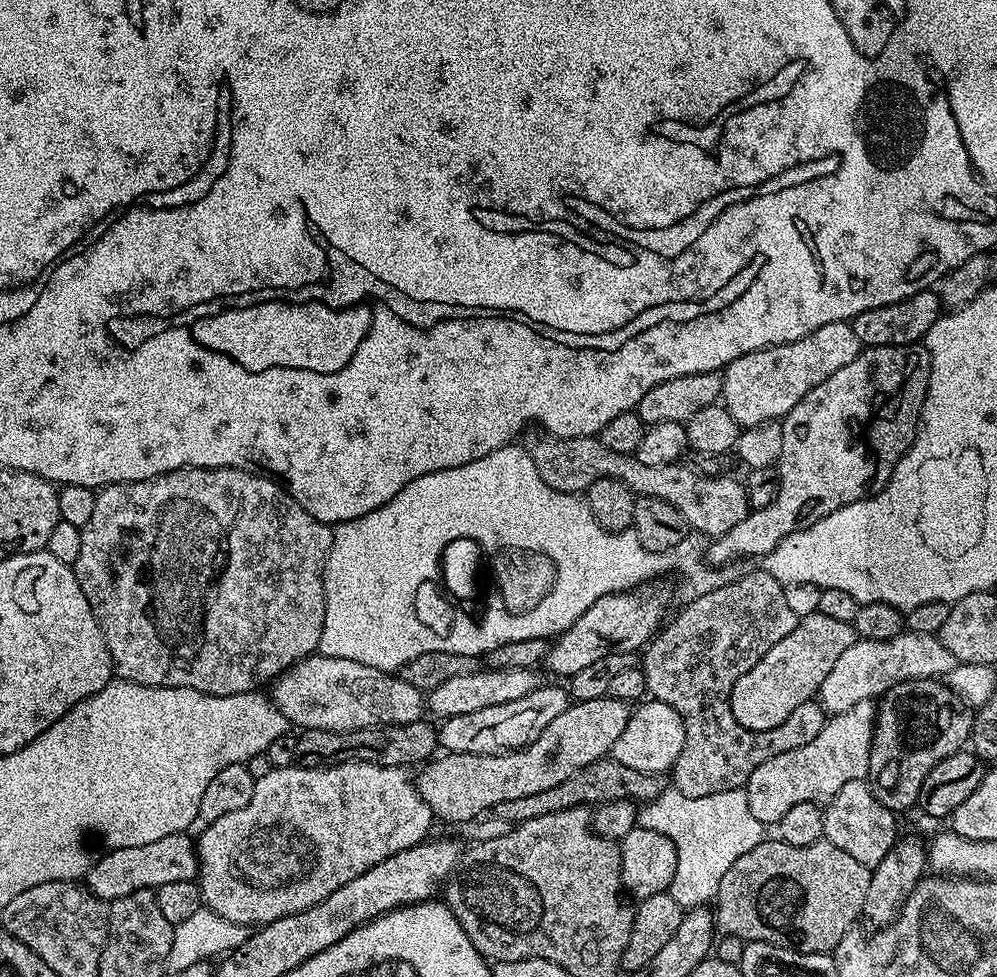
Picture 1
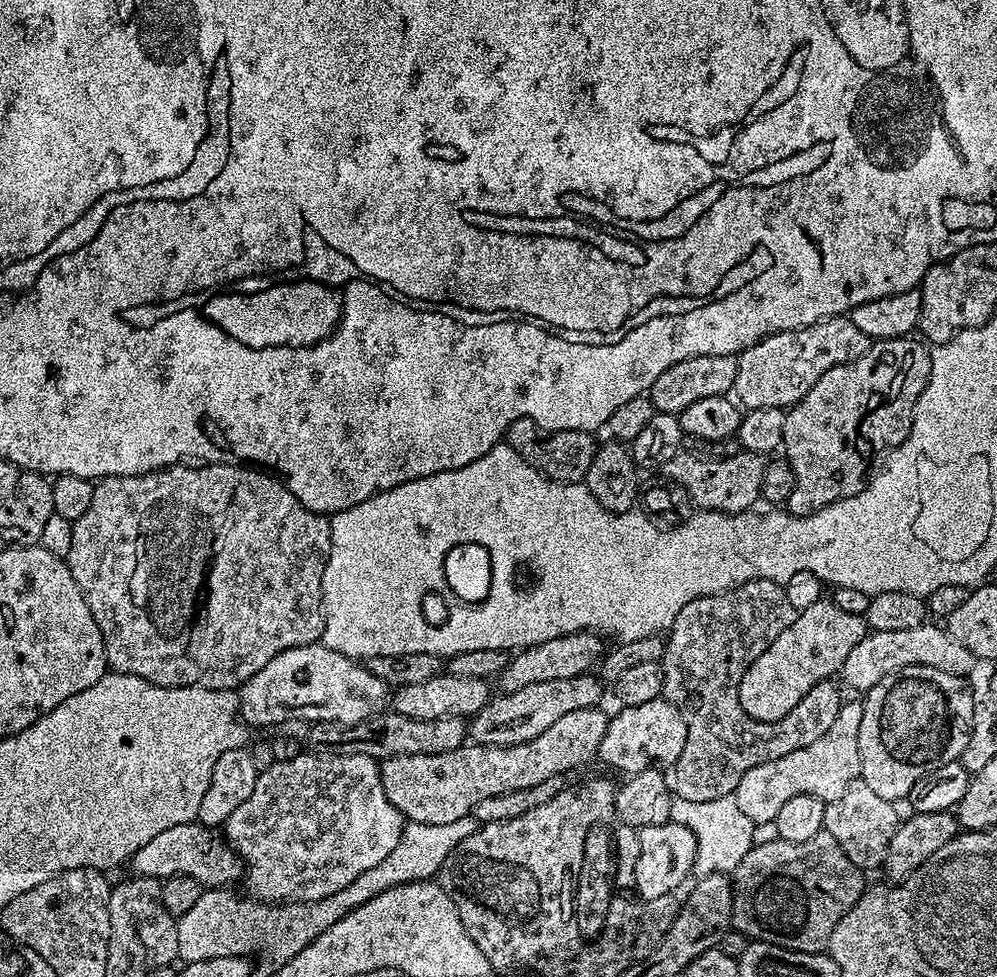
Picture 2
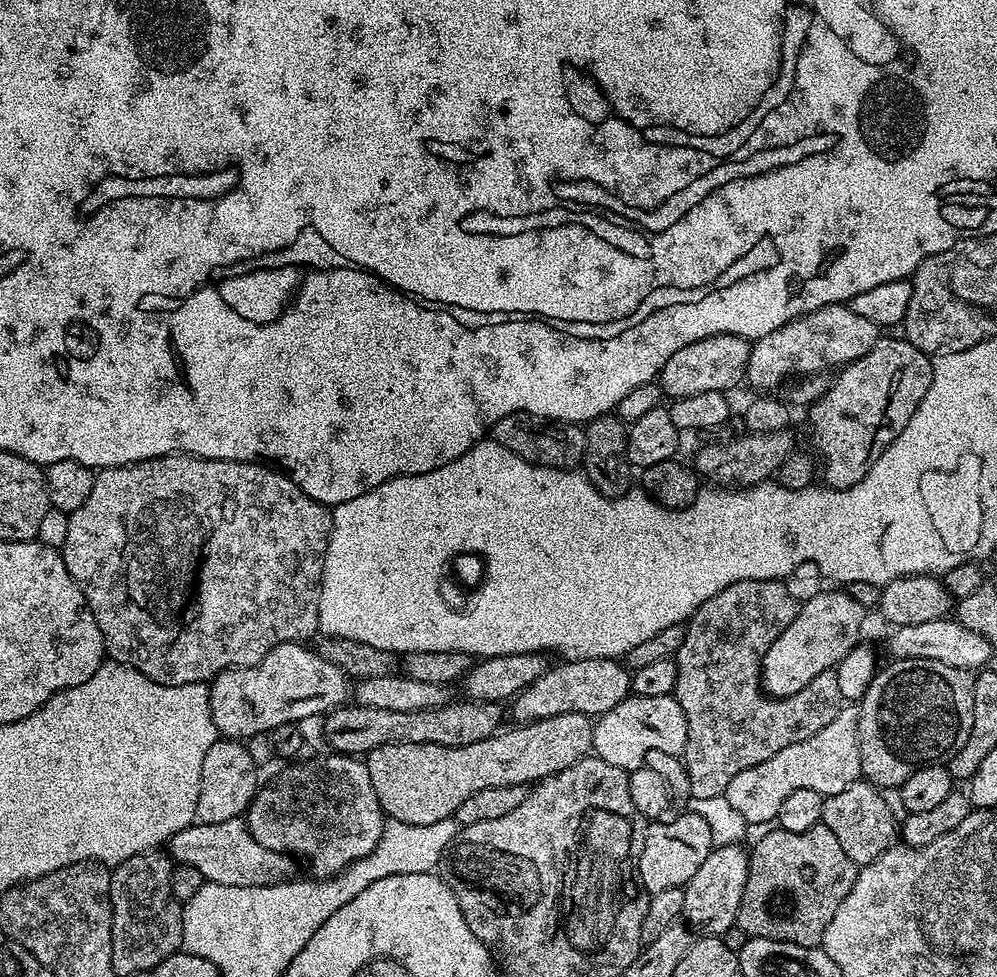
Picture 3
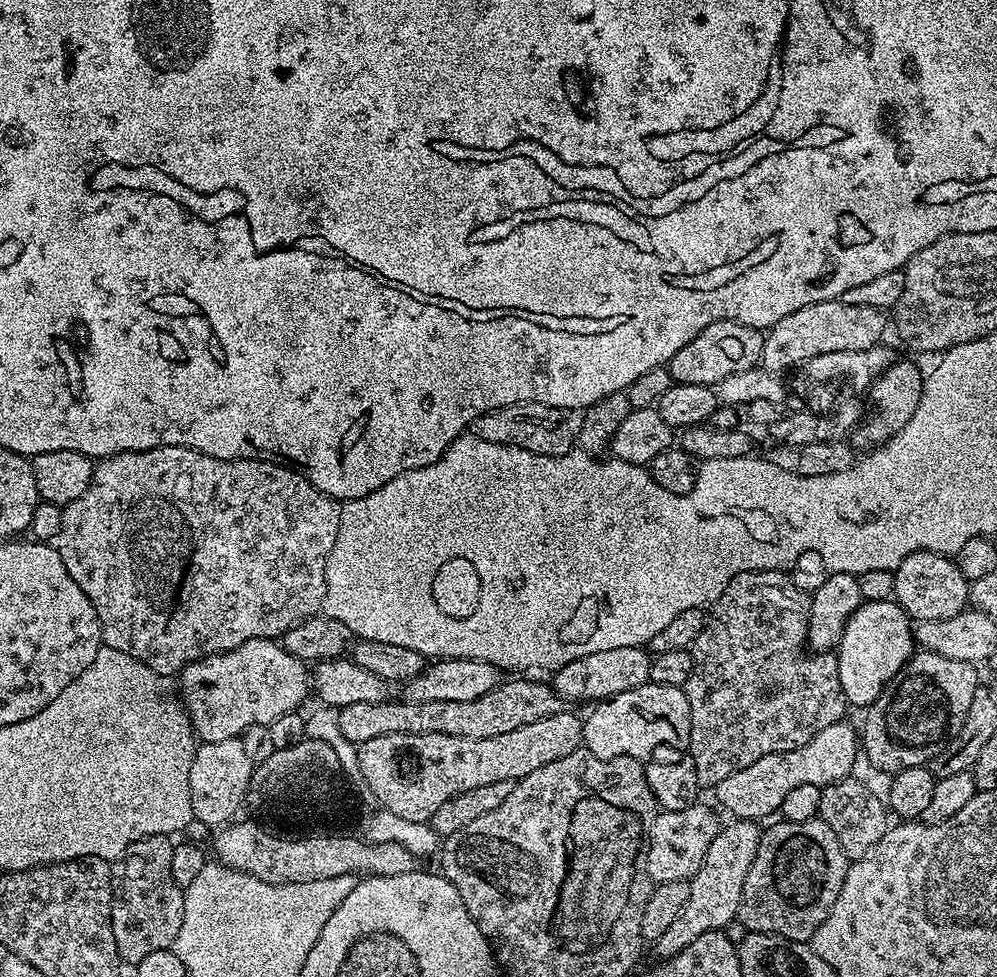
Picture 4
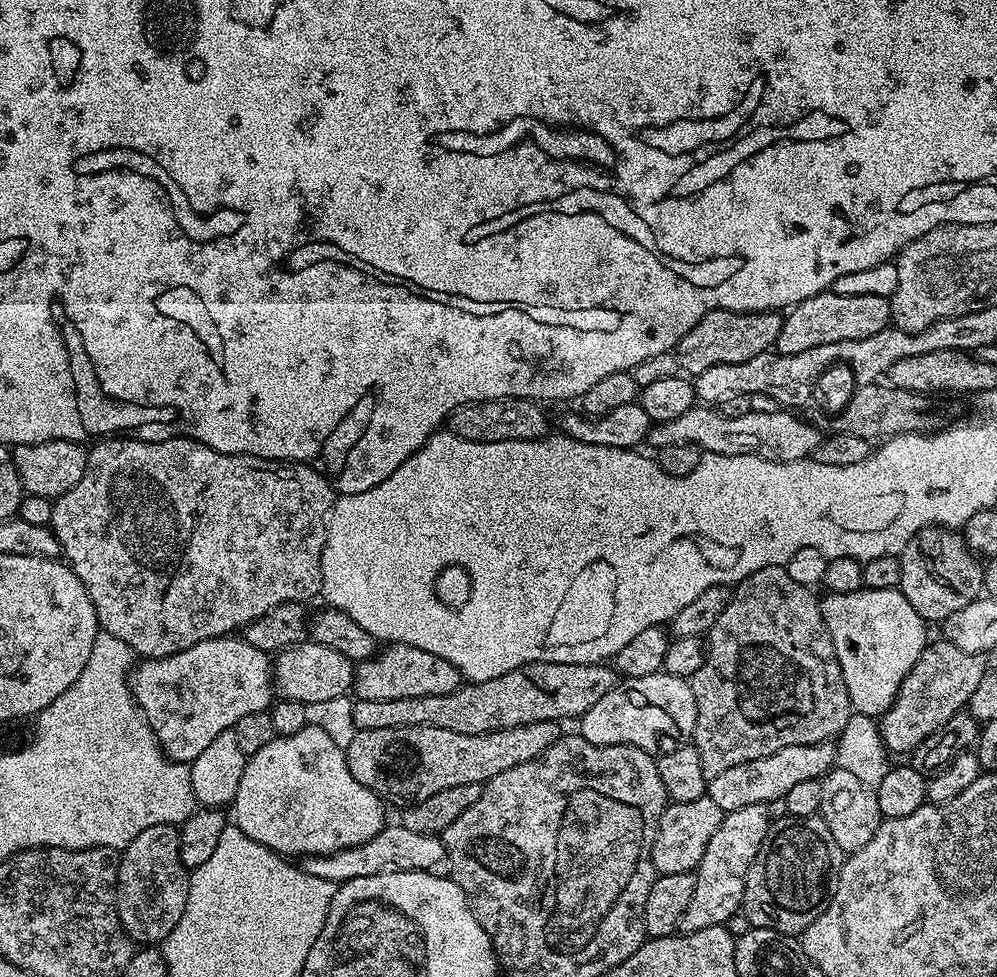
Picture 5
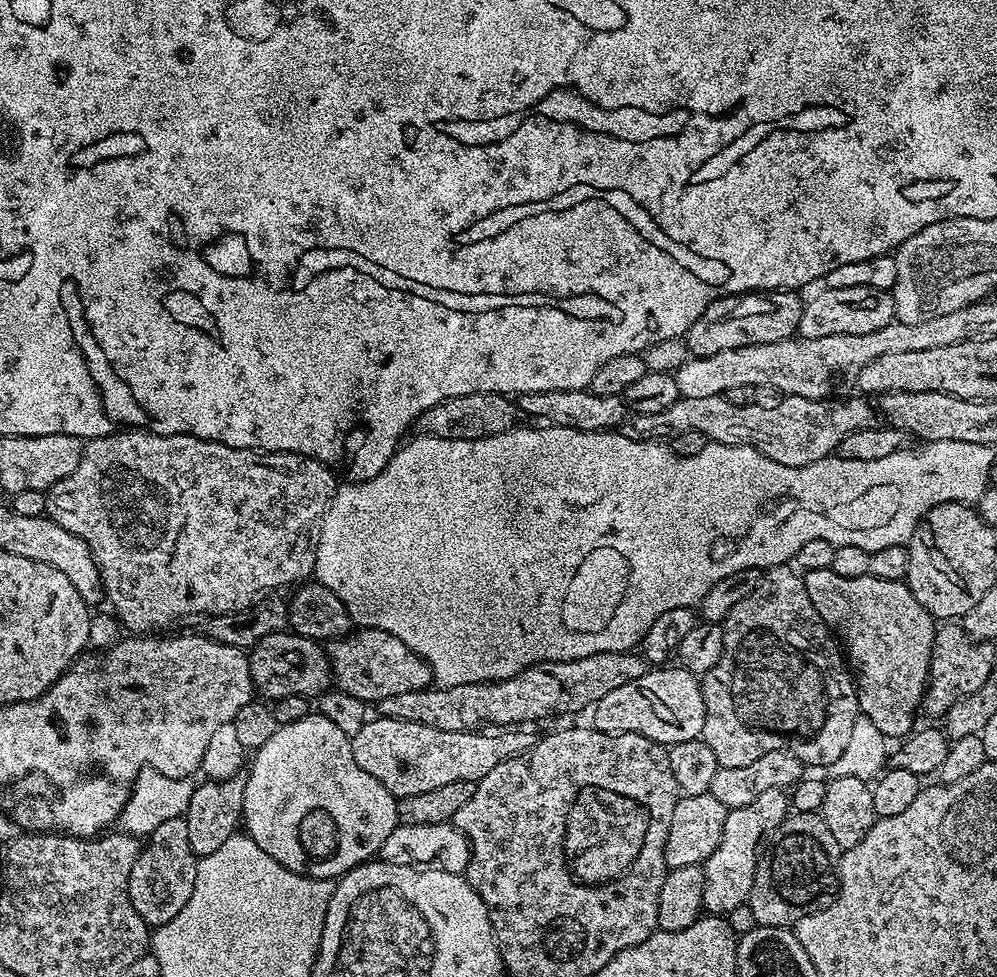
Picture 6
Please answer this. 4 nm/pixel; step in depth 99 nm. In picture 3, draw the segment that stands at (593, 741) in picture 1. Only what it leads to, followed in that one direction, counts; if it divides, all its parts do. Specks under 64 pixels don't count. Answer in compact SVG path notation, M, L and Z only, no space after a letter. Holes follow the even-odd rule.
M572 712L514 726L518 728L505 727L497 731L495 736L487 736L482 742L470 742L470 746L383 744L366 756L370 786L374 786L374 794L378 794L380 808L387 819L414 826L430 826L430 822L453 819L458 806L462 806L470 794L478 794L478 790L486 790L490 786L532 786L547 776L574 766L574 762L592 752L593 723L593 717Z

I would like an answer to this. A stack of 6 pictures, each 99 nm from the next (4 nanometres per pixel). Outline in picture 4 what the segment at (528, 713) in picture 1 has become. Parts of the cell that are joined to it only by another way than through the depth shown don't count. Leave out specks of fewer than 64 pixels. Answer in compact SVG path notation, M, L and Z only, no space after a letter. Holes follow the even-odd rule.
M618 646L615 650L598 650L598 654L586 654L586 658L574 658L574 662L566 662L566 666L555 669L550 683L556 695L565 702L571 700L592 700L599 702L608 700L614 694L626 694L626 690L634 690L650 681L650 662L652 656L644 646Z

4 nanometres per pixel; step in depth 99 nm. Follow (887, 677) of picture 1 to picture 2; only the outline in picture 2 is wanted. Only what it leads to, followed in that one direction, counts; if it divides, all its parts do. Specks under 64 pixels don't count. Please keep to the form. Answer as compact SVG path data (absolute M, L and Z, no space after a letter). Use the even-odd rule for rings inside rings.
M925 622L910 630L869 631L868 635L862 638L862 642L858 642L854 650L850 650L846 662L840 667L839 675L844 676L845 689L848 687L867 690L882 678L886 678L886 674L902 670L902 666L911 664L934 666L934 670L946 670L946 674L967 677L968 671L978 664L978 660L966 646L962 646L962 642L958 642L958 638L948 633L947 627L935 628L931 622Z

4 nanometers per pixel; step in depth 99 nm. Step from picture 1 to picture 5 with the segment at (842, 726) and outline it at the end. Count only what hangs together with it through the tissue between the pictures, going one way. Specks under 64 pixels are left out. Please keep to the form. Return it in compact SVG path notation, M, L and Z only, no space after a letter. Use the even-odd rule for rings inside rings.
M832 742L822 744L803 744L802 746L786 746L766 758L758 758L754 762L742 762L742 766L730 766L730 770L722 770L722 774L711 777L708 781L707 796L718 806L722 806L725 814L734 810L742 810L742 806L755 804L775 805L783 801L790 789L801 782L820 780L832 771L836 763L836 745Z

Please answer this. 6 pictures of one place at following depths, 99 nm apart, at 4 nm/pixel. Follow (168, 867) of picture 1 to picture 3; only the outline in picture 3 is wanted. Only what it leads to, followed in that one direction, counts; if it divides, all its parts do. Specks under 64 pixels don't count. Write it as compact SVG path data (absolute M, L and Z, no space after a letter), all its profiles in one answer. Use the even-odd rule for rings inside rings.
M240 818L213 824L192 823L189 828L183 828L172 836L170 856L176 864L194 866L194 870L198 870L198 874L202 874L207 883L222 886L261 888L285 884L297 875L297 861L287 852L262 846L262 842L258 842L254 834L250 834L247 823Z

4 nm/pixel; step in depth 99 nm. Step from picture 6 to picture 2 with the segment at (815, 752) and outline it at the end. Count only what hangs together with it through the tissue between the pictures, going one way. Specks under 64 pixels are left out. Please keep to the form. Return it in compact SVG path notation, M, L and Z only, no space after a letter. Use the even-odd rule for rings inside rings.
M754 579L747 580L737 588L729 588L727 592L686 602L686 606L682 606L682 610L674 618L671 628L667 629L664 655L659 661L664 672L663 699L669 700L686 722L686 746L682 746L682 754L674 765L676 777L673 775L670 780L679 799L686 802L714 802L714 798L732 796L746 770L762 762L782 758L782 754L790 754L790 750L810 746L810 742L822 738L822 734L830 730L834 718L838 718L842 703L839 687L810 690L810 694L806 694L806 698L802 698L802 702L798 702L798 706L794 706L794 710L790 710L786 718L778 718L774 722L755 720L750 718L750 714L746 714L746 710L742 710L742 674L746 674L754 658L758 658L758 654L768 648L772 637L790 626L793 615L794 609L790 606L790 598L786 598L783 584Z

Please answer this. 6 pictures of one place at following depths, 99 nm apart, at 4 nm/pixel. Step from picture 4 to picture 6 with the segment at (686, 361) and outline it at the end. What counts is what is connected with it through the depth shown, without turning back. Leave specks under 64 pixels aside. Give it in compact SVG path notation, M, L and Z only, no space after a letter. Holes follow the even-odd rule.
M777 290L774 292L745 292L739 296L723 296L713 304L707 304L702 310L698 322L690 326L686 333L688 351L692 356L709 356L722 350L738 350L742 346L758 346L766 342L782 342L791 340L798 333L798 322L802 318L805 301L799 300L792 290Z

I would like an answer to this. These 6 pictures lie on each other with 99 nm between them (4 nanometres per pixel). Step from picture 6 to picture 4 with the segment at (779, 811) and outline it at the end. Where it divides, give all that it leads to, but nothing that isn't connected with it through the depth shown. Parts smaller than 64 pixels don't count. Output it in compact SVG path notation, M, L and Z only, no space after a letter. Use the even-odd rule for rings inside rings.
M736 818L731 822L733 824L725 823L714 842L710 842L710 850L706 850L706 858L698 874L692 877L686 910L678 914L678 919L667 928L662 938L654 941L654 948L660 960L669 960L674 954L686 950L686 946L690 946L694 938L702 938L702 934L707 932L719 932L724 929L726 922L737 919L746 874L754 862L761 829L750 820Z

